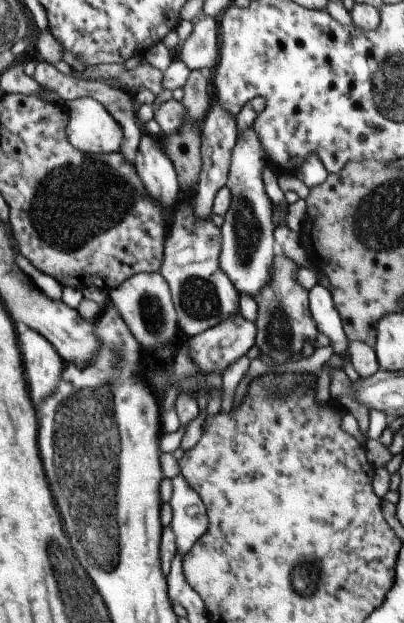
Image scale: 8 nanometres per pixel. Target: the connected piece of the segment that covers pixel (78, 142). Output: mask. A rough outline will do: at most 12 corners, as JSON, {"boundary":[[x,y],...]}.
{"boundary":[[99,102],[64,104],[66,137],[94,155],[120,150],[121,127]]}

